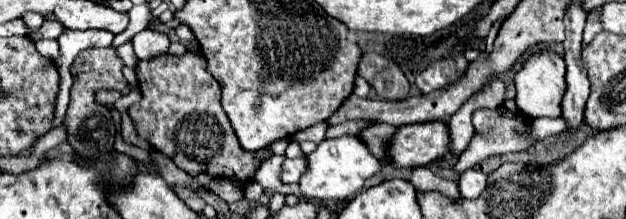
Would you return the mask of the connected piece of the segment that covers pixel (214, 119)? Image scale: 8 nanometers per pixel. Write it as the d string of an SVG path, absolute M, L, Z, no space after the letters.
M185 52L183 56L161 54L151 60L141 60L135 70L143 98L127 114L139 138L147 140L191 176L209 174L213 178L227 178L241 188L253 182L263 160L257 160L255 152L241 148L221 108L221 86L209 74L205 56L195 52Z

